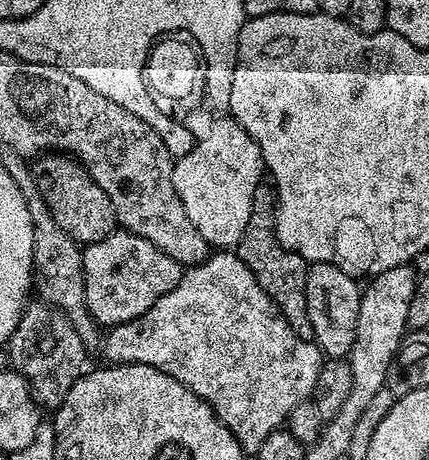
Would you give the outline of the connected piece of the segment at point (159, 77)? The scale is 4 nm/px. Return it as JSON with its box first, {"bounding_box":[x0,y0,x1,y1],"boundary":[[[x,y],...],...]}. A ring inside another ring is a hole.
{"bounding_box":[142,27,210,130],"boundary":[[[178,27],[178,31],[166,31],[166,43],[158,43],[158,47],[166,47],[166,51],[158,51],[158,67],[166,67],[168,71],[158,71],[154,75],[154,87],[142,87],[145,95],[154,99],[154,107],[166,115],[167,122],[171,122],[175,130],[185,130],[189,127],[184,115],[193,111],[194,106],[205,102],[210,91],[206,83],[206,51],[202,51],[202,43],[198,43],[198,35],[194,31],[186,31],[186,27]]]}

